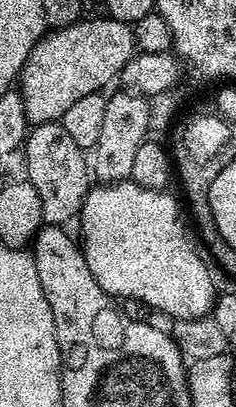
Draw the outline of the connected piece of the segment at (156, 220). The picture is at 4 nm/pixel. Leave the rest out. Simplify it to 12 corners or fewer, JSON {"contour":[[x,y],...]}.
{"contour":[[91,187],[80,247],[112,298],[211,315],[179,197]]}

